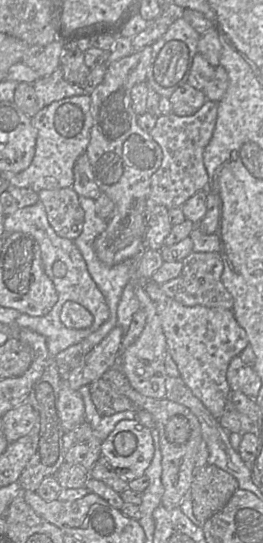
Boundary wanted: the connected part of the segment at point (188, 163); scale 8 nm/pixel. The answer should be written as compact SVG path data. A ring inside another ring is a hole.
M207 99L193 115L178 116L173 112L158 116L149 132L162 149L159 168L151 176L149 198L156 204L170 209L181 207L199 190L208 188L208 174L204 165L204 149L211 140L218 113L218 102Z

